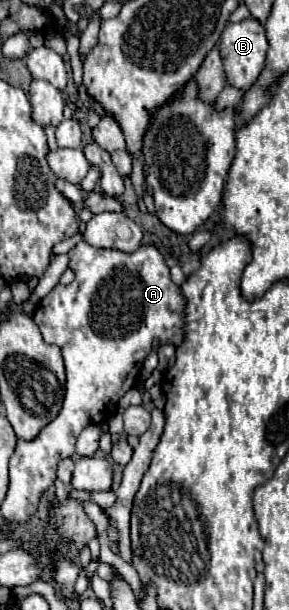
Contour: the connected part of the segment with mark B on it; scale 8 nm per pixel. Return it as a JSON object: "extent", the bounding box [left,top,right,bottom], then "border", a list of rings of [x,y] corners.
{"extent":[219,17,265,89],"border":[[[253,17],[229,23],[221,35],[219,49],[225,61],[227,85],[249,89],[257,81],[265,63],[265,29]]]}

